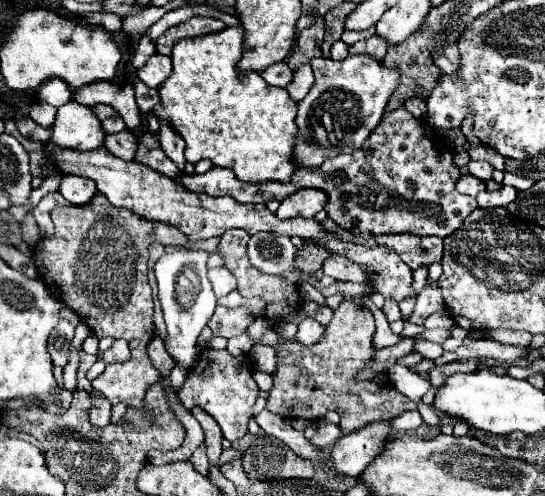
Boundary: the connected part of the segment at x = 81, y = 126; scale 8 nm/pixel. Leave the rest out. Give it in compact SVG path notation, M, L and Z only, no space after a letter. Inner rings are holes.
M69 101L67 105L57 109L55 123L51 125L51 137L45 143L43 155L45 165L51 169L43 171L43 177L57 175L59 169L53 165L53 157L49 157L49 149L77 149L77 151L93 151L103 145L105 133L101 133L101 123L93 117L91 109L79 105L77 101Z

